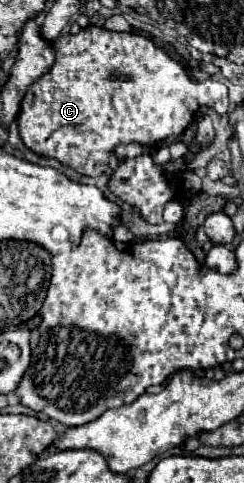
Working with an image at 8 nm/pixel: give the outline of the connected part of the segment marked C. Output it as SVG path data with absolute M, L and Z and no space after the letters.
M87 26L79 34L65 34L55 42L55 62L47 74L29 86L17 122L23 144L35 154L57 158L79 174L101 176L107 170L111 152L119 144L137 142L151 146L179 136L201 106L209 106L219 116L227 116L227 86L217 78L197 82L181 60L157 48L149 38Z

